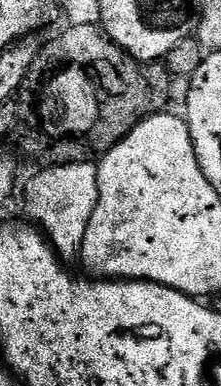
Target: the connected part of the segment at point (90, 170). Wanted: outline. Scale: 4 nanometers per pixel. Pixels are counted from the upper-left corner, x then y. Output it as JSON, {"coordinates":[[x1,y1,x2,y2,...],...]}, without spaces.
{"coordinates":[[93,161,73,162,67,166,47,165,26,186,26,210,29,221,37,224,48,235,53,247,63,259,77,259,82,249,84,232,88,232,88,220,92,220,92,212,98,199,98,168]]}

